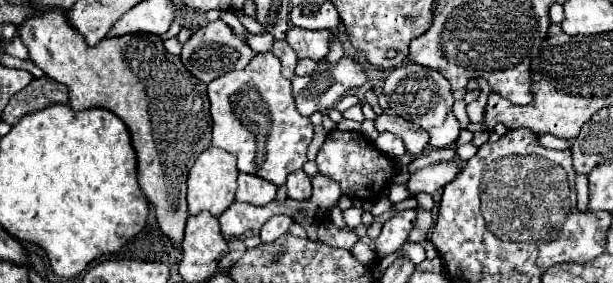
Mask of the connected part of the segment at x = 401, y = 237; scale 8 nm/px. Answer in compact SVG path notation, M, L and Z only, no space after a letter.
M408 209L402 211L398 215L394 215L392 219L388 219L382 227L380 237L376 239L376 255L382 259L390 253L396 253L408 239L408 233L412 231L416 221L416 211Z

